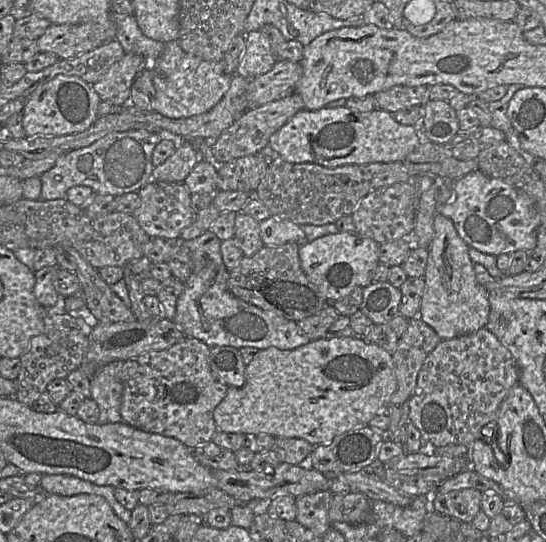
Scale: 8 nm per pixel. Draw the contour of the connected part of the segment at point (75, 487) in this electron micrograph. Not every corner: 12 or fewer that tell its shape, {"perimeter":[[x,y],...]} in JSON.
{"perimeter":[[43,474],[43,495],[102,496],[123,522],[132,512],[120,504],[111,486],[71,475]]}

